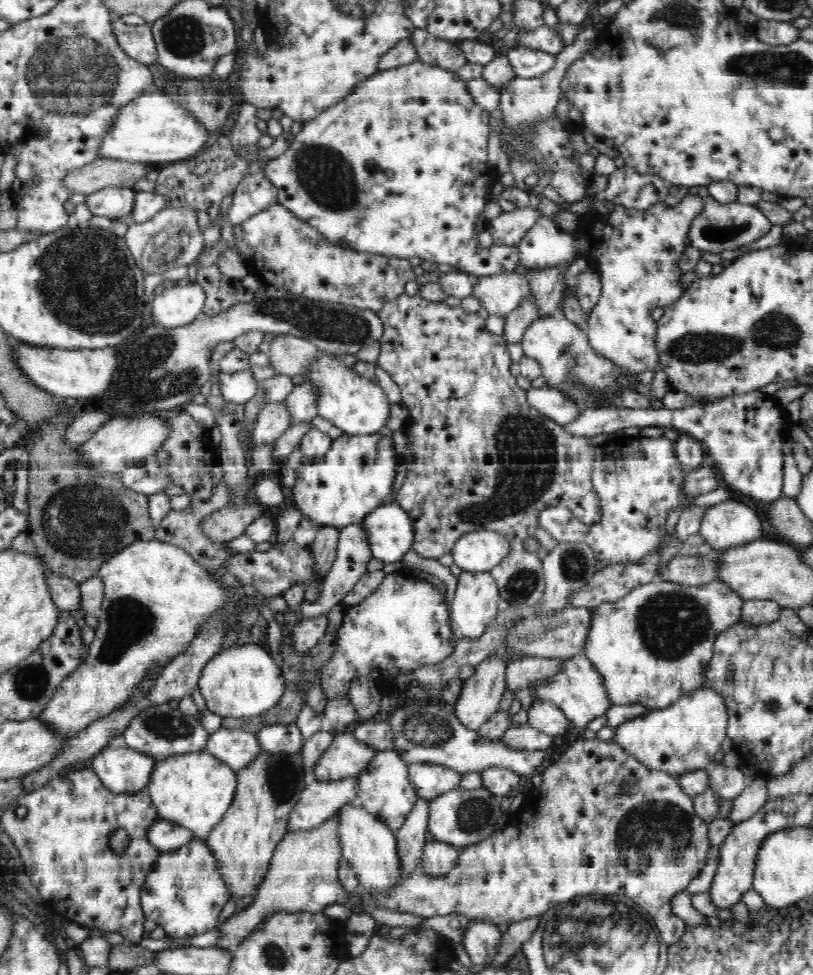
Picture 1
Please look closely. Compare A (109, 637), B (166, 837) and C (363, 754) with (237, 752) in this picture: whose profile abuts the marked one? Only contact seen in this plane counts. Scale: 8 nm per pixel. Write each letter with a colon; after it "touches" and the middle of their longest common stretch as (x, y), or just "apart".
A: apart
B: apart
C: apart

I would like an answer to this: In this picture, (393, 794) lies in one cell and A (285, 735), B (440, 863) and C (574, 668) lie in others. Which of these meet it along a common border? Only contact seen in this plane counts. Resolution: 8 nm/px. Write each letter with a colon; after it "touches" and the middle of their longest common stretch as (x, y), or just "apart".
A: apart
B: apart
C: apart

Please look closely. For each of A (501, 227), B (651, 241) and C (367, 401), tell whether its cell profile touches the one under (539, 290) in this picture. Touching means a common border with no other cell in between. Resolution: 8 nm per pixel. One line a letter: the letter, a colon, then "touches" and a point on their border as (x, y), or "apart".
A: apart
B: touches (550, 266)
C: apart

